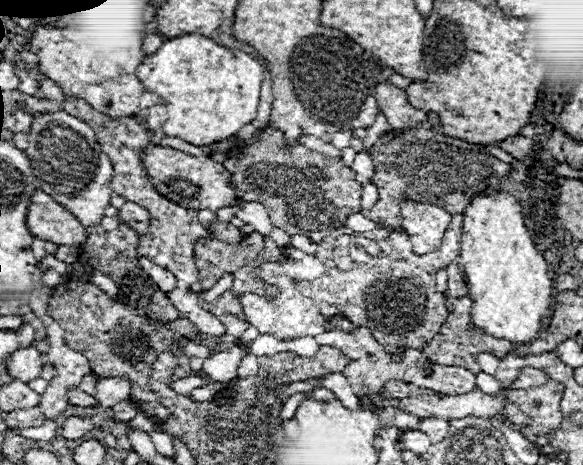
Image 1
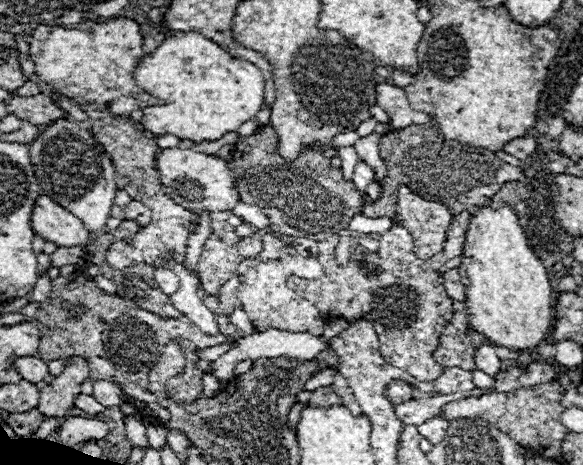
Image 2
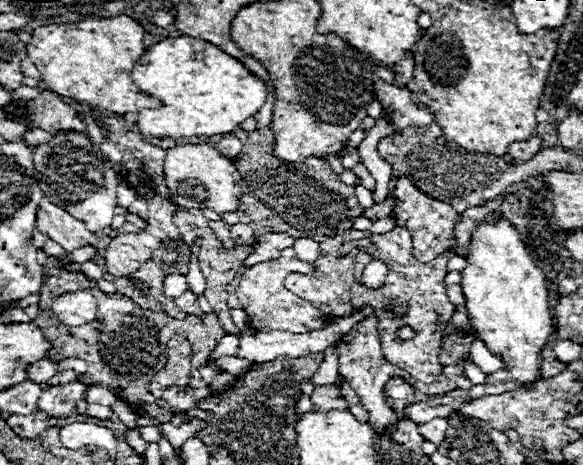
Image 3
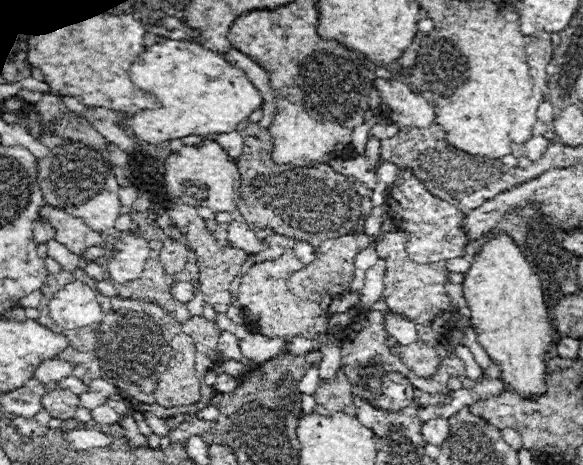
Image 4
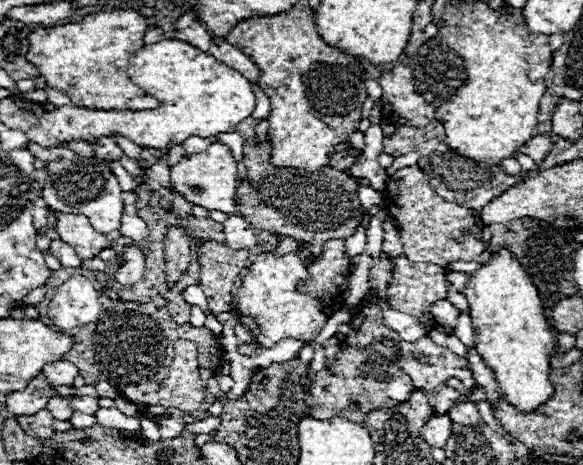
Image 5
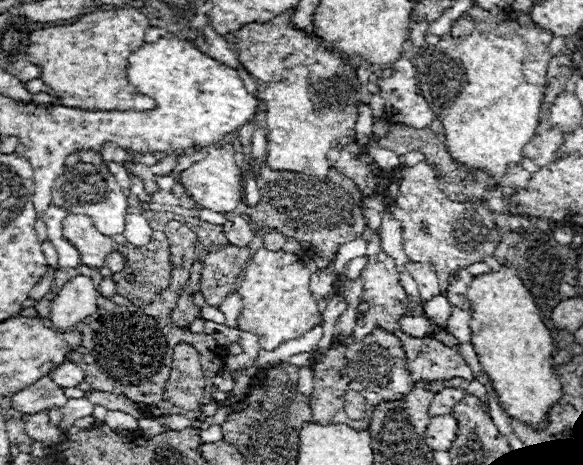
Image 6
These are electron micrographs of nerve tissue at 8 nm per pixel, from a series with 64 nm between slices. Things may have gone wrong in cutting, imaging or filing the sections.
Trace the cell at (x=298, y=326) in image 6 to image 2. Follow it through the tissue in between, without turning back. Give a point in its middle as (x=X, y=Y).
(x=270, y=304)

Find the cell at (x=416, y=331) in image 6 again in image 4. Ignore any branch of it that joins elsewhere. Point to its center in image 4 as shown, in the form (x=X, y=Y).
(x=405, y=331)

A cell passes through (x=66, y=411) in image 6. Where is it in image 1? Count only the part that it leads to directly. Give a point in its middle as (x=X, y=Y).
(x=111, y=392)

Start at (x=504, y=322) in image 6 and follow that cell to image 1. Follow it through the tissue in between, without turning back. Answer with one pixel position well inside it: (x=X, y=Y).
(x=508, y=280)

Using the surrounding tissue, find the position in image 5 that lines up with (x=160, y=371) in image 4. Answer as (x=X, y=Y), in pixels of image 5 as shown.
(x=160, y=371)

